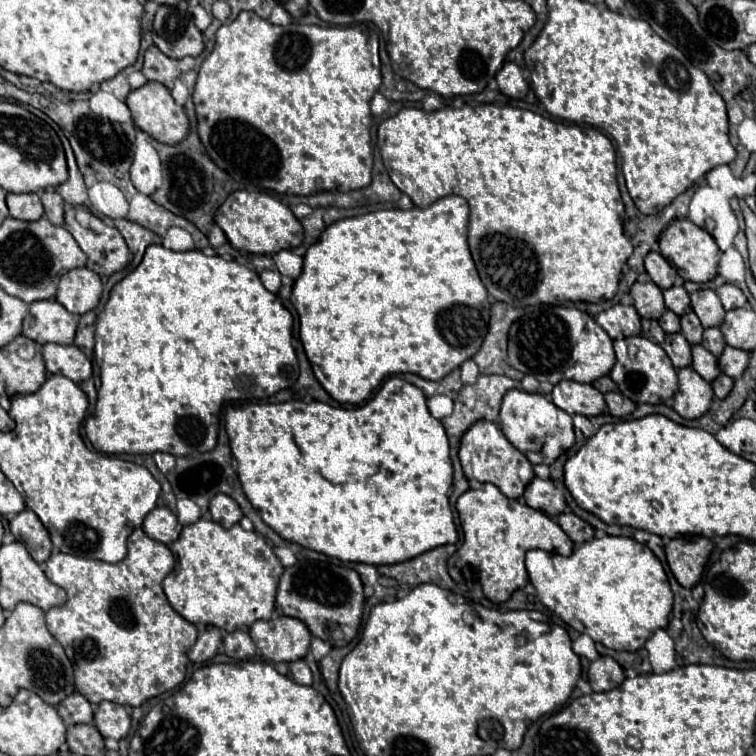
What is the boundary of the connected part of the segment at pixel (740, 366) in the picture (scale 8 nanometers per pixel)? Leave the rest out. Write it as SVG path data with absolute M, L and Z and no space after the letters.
M727 346L723 350L723 354L719 356L721 372L727 374L727 376L731 376L731 378L739 378L745 372L747 362L749 362L749 354L745 350L731 348L731 346Z

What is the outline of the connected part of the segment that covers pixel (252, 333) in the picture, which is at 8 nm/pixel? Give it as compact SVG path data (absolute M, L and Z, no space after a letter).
M153 244L145 250L141 264L127 274L121 282L117 282L111 290L109 302L105 304L103 314L97 316L95 322L95 362L101 368L101 388L98 389L97 402L94 412L85 421L84 429L93 447L108 455L122 454L153 454L153 452L169 452L173 456L191 456L213 450L217 444L219 432L219 412L223 402L229 400L265 400L279 390L293 386L299 378L299 362L295 350L291 346L291 330L293 318L289 310L281 304L277 294L265 290L259 280L259 274L235 260L223 260L221 256L205 256L199 250L189 252L173 252L165 246Z

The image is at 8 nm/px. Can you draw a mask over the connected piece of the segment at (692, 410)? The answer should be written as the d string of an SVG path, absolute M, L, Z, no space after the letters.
M691 366L681 368L677 374L679 390L673 398L673 410L688 420L701 418L713 400L711 384L705 382Z

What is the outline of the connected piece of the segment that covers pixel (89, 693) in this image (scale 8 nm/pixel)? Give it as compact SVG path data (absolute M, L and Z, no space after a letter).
M141 528L131 532L127 550L127 556L117 564L63 552L53 554L45 562L45 576L67 592L67 602L63 606L55 606L45 612L47 628L61 642L73 662L77 692L91 704L109 700L123 706L141 706L149 698L177 688L185 680L187 650L197 638L197 628L171 608L161 588L163 578L175 566L171 550L165 544L151 540Z

